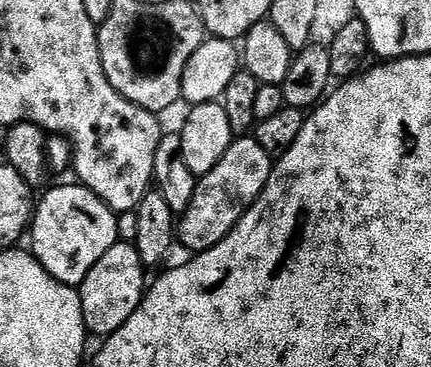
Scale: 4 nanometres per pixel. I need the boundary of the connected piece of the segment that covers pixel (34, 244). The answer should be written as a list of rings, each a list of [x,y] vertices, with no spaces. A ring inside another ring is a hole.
[[[81,183],[62,184],[51,192],[42,196],[42,201],[37,201],[32,212],[32,219],[28,225],[28,237],[30,236],[29,251],[35,260],[44,266],[44,270],[50,277],[60,284],[76,286],[81,283],[86,272],[103,257],[113,244],[119,243],[118,216],[110,207],[95,194],[92,189],[82,187]]]

